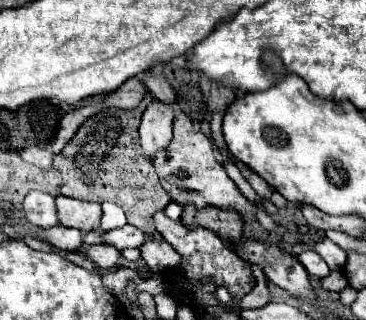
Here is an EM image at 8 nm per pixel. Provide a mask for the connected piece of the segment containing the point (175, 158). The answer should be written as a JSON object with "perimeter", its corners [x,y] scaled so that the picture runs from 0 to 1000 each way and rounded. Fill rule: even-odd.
{"perimeter":[[[492,353],[475,372],[475,434],[454,472],[437,472],[415,497],[426,547],[448,584],[448,597],[464,609],[464,622],[497,647],[530,641],[541,653],[590,647],[617,659],[645,659],[661,684],[699,684],[699,647],[656,603],[656,591],[639,578],[639,566],[617,547],[612,522],[590,503],[579,472],[579,441],[552,416],[530,409],[519,372]]]}

